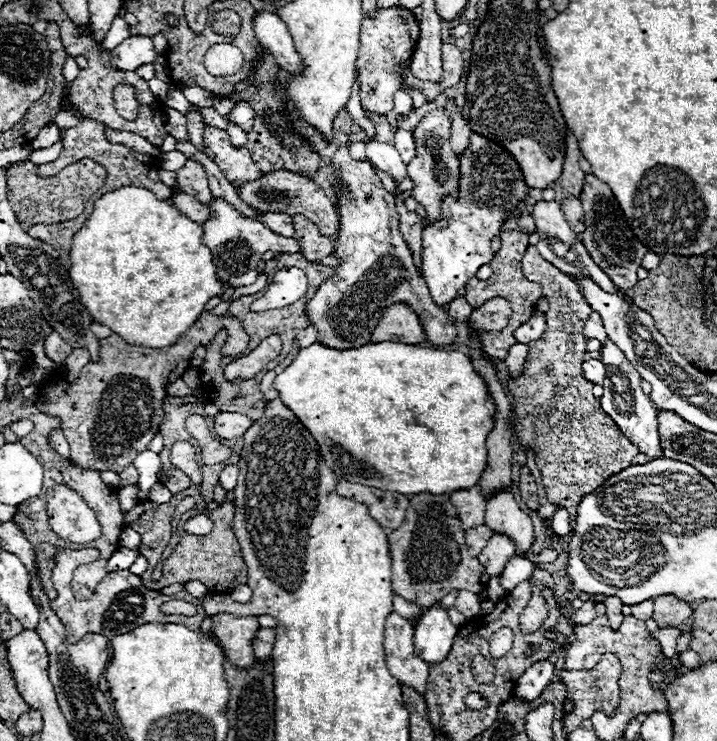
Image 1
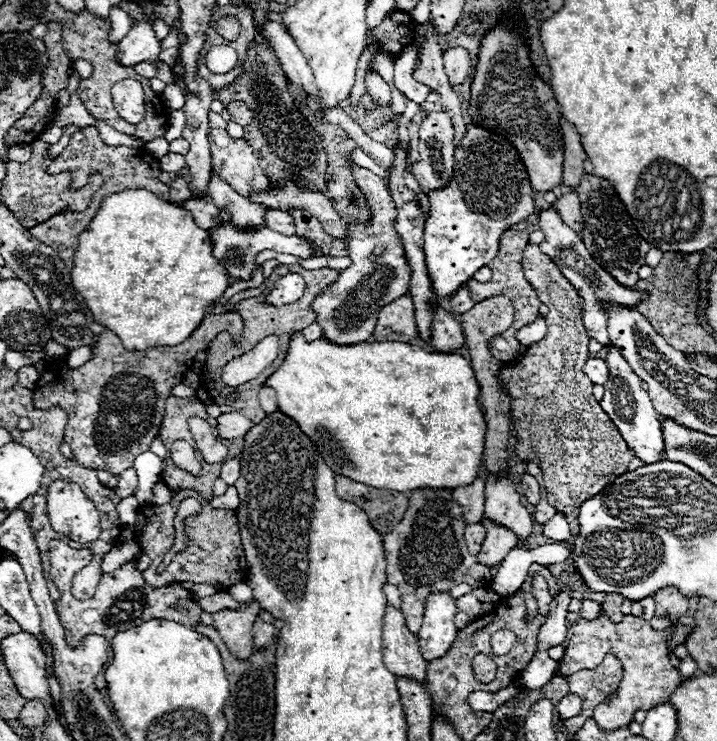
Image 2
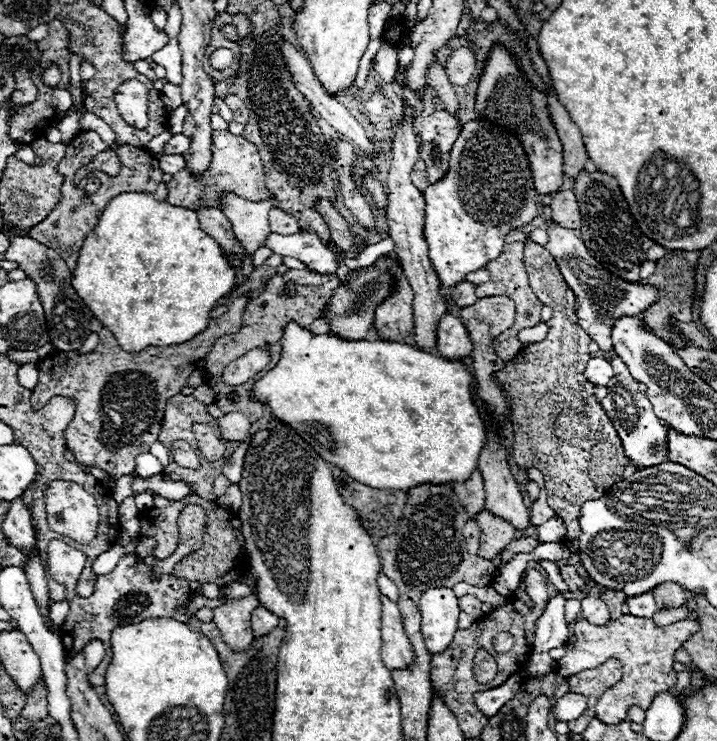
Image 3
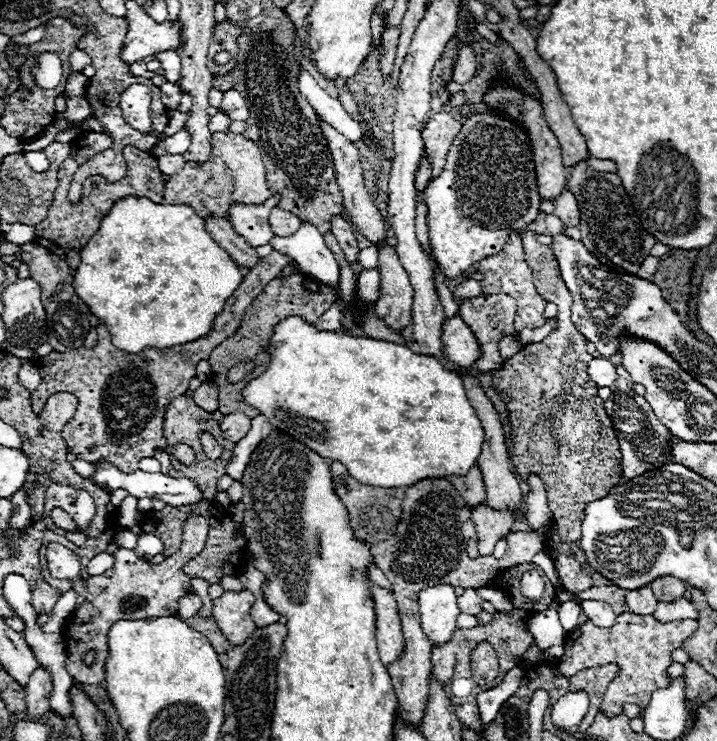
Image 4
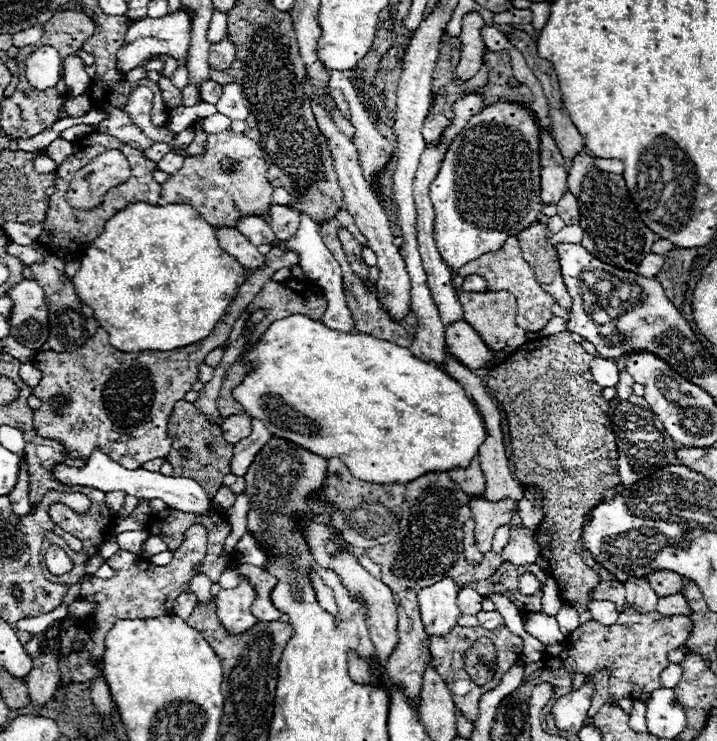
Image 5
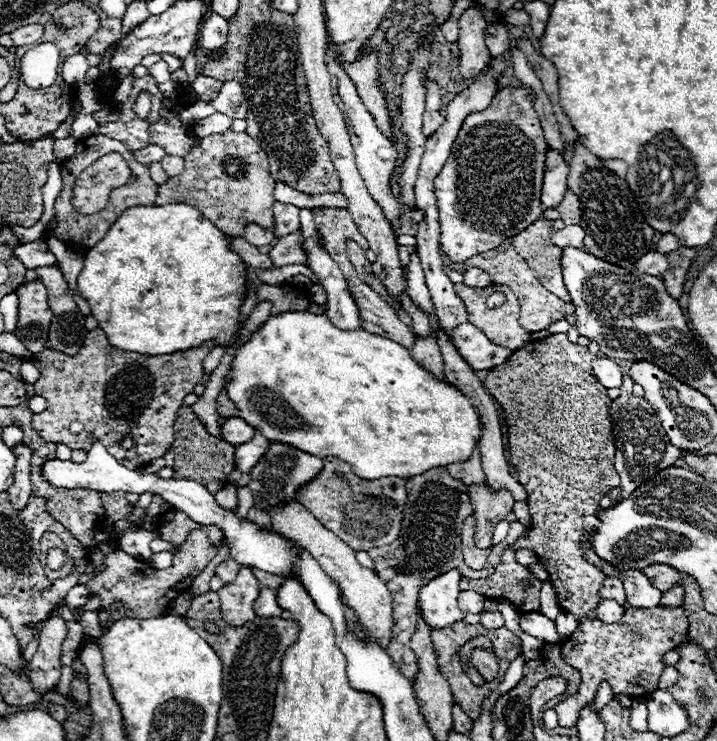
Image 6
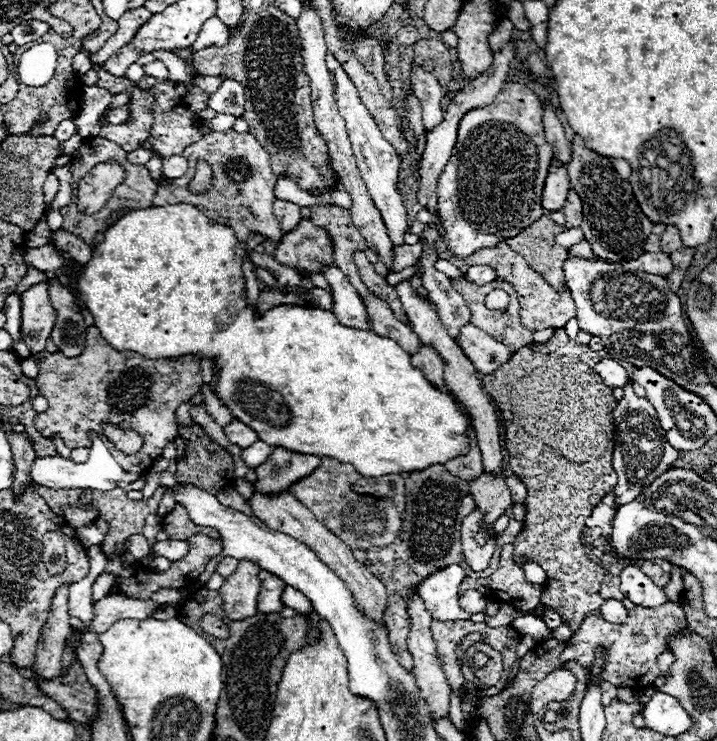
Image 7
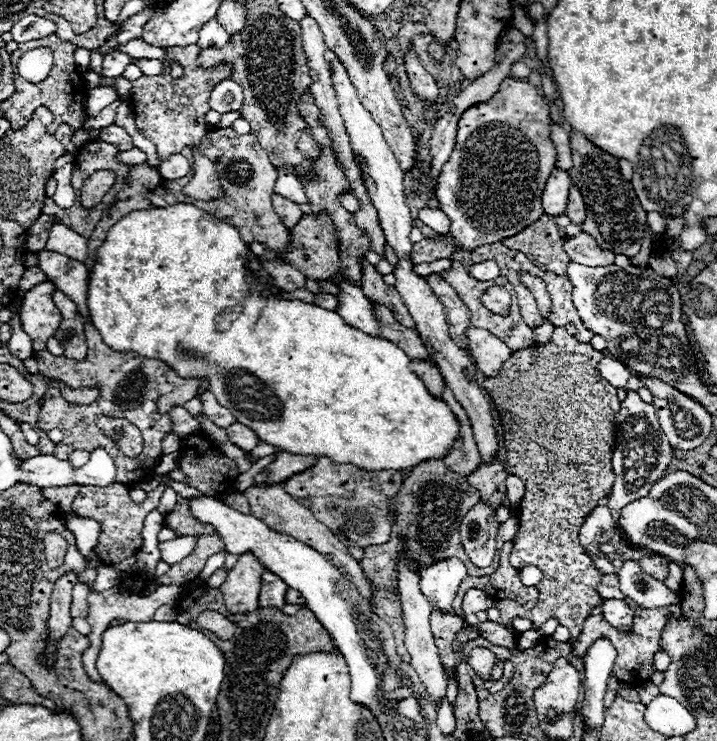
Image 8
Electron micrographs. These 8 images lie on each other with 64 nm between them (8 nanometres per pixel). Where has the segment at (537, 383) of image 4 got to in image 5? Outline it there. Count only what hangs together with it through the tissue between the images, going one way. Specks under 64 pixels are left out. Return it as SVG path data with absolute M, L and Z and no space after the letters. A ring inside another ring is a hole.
M530 224L530 228L522 230L518 234L520 250L524 260L536 270L536 280L542 284L546 292L550 292L562 308L572 306L572 298L564 286L562 274L560 274L560 262L558 252L552 244L548 244L548 238L552 236L550 228L546 224ZM560 332L542 340L526 342L524 348L512 352L502 364L490 368L484 378L486 386L490 388L490 394L502 404L508 418L508 434L512 448L508 460L516 468L516 480L522 482L524 488L538 486L542 490L544 520L542 528L536 528L536 542L540 546L542 556L550 564L550 572L554 582L558 584L562 602L572 606L578 614L586 612L588 604L594 600L590 592L600 584L600 576L578 556L576 544L582 538L586 514L598 502L604 500L610 488L620 484L616 470L618 452L612 422L608 418L608 400L602 398L602 388L590 376L592 358L594 356L588 354L582 344L570 338L570 332Z

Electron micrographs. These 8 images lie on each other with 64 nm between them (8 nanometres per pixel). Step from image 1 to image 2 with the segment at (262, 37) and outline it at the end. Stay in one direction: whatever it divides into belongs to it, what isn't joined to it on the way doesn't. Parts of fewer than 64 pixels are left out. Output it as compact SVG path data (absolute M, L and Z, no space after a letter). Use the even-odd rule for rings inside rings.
M268 20L264 26L264 36L270 40L280 66L284 68L288 80L292 84L296 84L298 88L302 88L306 94L310 94L312 98L318 96L318 88L314 84L314 76L312 70L306 62L306 58L302 56L302 52L298 50L296 42L292 40L292 36L282 28L282 24Z

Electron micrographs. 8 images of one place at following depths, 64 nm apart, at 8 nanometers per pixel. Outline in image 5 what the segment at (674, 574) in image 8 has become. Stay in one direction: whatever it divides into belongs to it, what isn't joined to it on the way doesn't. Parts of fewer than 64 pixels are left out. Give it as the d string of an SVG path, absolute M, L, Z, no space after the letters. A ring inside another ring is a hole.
M676 592L676 594L672 594L672 596L660 598L656 610L662 612L662 614L686 614L686 616L690 614L690 608L688 608L682 592Z

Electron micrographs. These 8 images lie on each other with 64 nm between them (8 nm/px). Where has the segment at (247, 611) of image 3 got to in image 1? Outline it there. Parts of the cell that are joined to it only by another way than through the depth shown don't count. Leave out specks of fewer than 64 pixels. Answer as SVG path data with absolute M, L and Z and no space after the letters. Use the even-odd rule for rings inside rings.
M216 614L212 616L212 632L218 636L226 656L240 668L248 668L254 662L252 640L258 630L258 616L234 616Z

